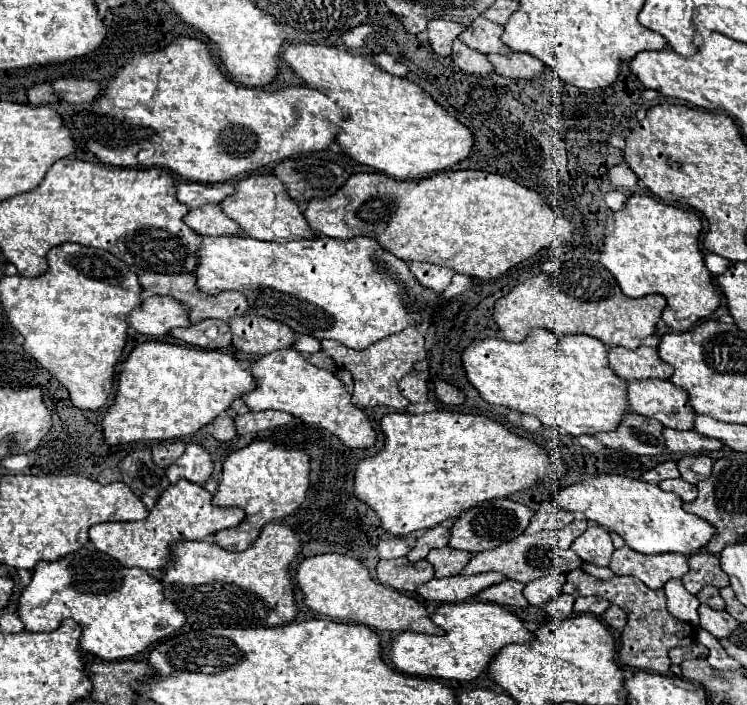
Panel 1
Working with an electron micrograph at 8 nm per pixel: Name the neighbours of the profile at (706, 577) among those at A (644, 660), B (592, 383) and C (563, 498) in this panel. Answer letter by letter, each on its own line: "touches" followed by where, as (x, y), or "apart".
A: apart
B: apart
C: touches (695, 553)

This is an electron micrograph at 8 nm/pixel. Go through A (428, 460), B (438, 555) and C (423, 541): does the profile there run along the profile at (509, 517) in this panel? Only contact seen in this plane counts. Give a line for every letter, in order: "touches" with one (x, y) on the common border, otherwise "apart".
A: touches (482, 502)
B: touches (460, 549)
C: touches (449, 537)

